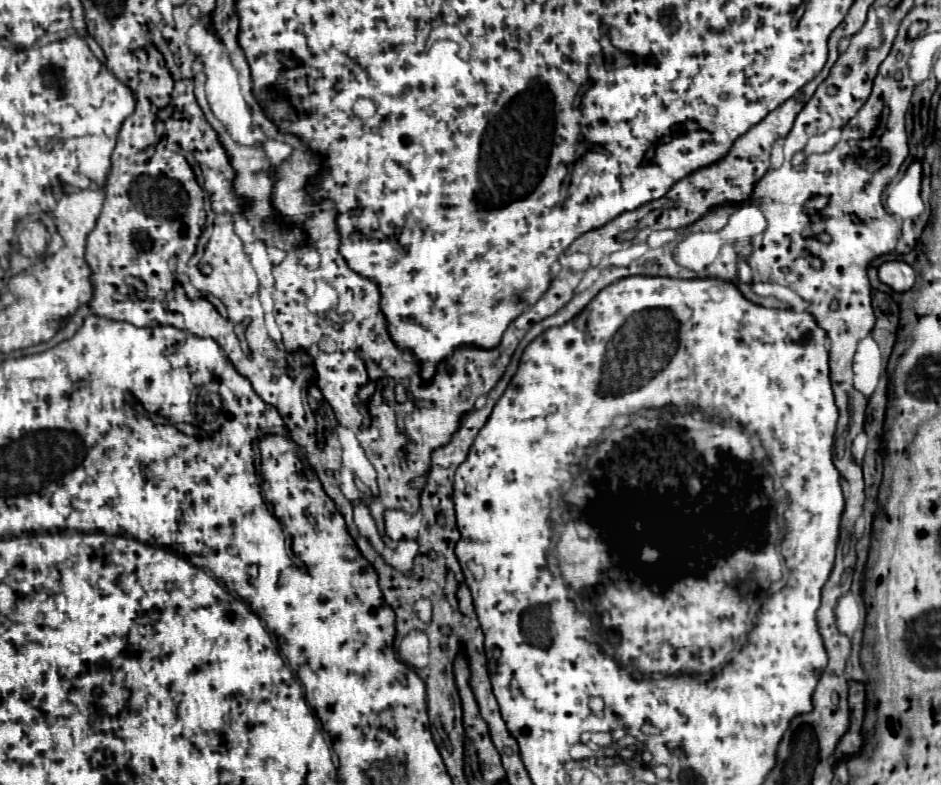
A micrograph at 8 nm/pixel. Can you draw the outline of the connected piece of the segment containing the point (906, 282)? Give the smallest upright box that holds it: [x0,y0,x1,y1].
[878,261,916,293]

